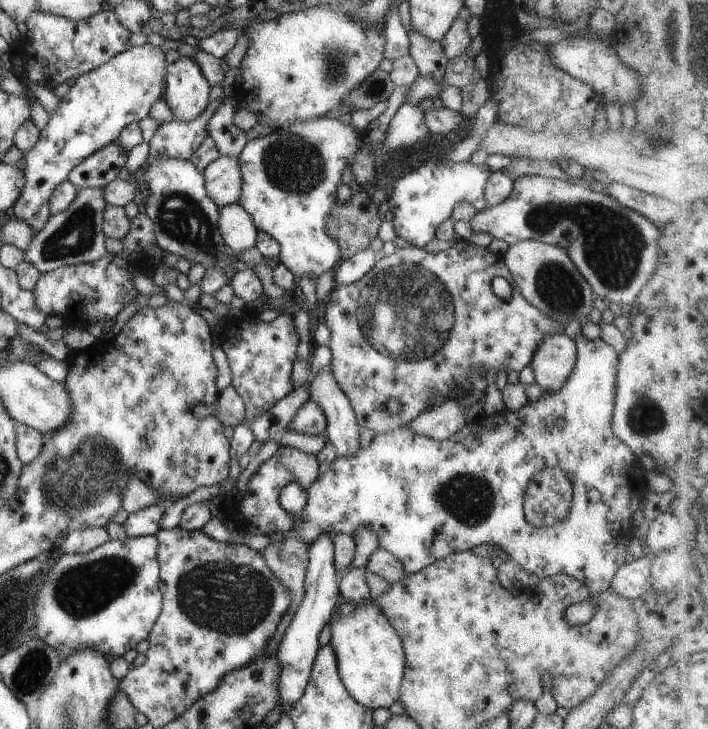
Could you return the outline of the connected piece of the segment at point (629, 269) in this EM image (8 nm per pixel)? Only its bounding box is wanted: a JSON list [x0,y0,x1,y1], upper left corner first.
[469,176,658,311]

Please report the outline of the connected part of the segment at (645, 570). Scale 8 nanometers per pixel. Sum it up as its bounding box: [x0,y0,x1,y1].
[609,554,653,601]

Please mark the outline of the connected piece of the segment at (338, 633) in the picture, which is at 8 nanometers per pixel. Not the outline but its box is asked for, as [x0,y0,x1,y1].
[331,600,406,710]

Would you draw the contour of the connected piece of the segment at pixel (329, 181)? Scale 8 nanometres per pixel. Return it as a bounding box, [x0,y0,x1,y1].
[238,117,363,282]

